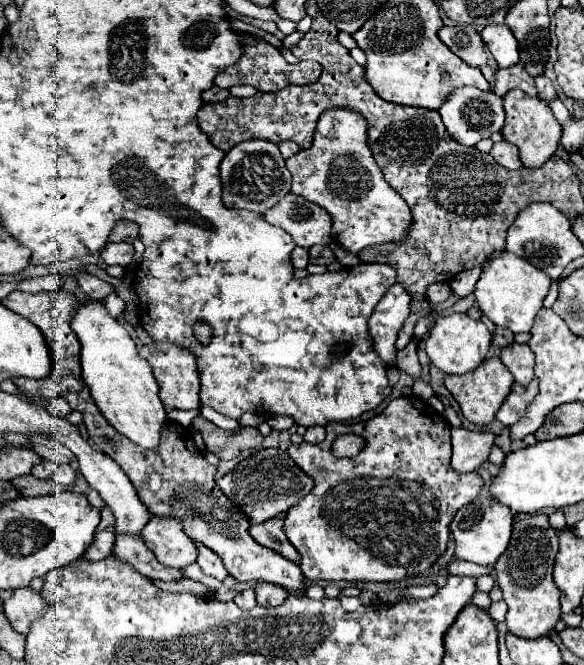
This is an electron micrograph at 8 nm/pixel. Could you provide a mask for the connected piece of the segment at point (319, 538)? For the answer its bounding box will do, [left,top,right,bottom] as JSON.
[283,396,483,582]

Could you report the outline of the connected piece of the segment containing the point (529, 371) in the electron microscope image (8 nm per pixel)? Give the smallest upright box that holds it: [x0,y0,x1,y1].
[501,344,533,386]

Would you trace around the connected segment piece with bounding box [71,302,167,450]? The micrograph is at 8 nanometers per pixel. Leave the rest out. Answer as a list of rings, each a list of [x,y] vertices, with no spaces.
[[[103,302],[83,304],[77,310],[71,328],[81,342],[83,382],[89,386],[91,396],[105,420],[137,446],[155,450],[159,446],[161,428],[167,422],[167,412],[159,400],[159,388],[151,366],[139,356],[127,330],[107,314]]]

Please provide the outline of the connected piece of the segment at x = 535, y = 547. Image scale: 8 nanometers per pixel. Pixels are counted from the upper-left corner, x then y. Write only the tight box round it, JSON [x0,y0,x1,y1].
[495,514,559,638]

